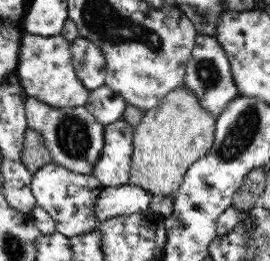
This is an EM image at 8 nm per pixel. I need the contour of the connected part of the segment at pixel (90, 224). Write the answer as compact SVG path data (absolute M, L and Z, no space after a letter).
M53 162L39 169L31 180L31 190L37 205L51 215L51 219L55 220L56 231L67 238L98 229L101 221L93 216L93 207L103 189L101 182L92 174L79 174Z

